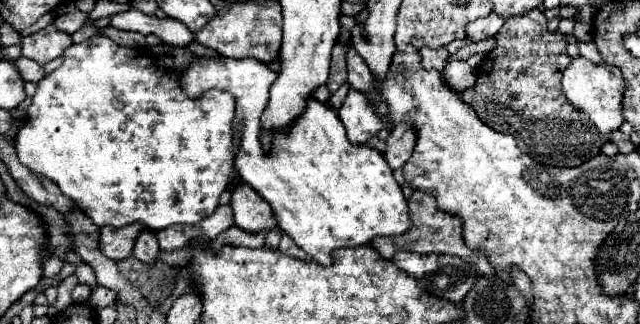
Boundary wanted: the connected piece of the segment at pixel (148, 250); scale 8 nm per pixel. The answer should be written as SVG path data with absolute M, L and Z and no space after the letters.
M143 231L135 243L133 255L143 261L145 265L153 265L159 257L159 243L155 239L155 233L151 235L151 231Z

